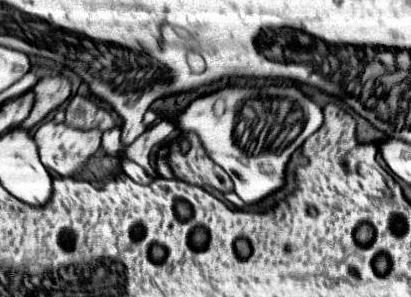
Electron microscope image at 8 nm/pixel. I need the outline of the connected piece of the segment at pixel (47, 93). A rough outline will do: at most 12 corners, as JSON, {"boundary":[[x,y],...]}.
{"boundary":[[44,77],[34,91],[34,107],[20,123],[32,129],[70,95],[70,81]]}

